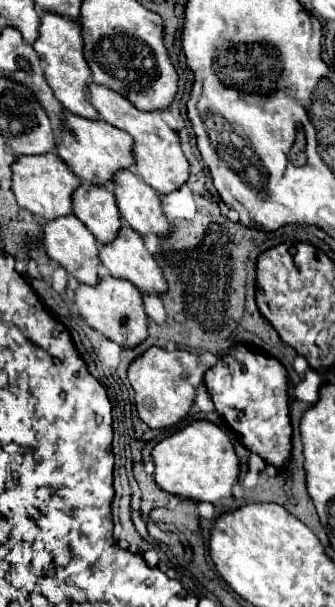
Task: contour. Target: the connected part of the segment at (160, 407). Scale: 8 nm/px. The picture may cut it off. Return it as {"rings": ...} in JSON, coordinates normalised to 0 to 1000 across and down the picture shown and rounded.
{"rings":[[[448,572],[430,585],[400,591],[400,598],[382,608],[382,624],[406,647],[400,664],[418,690],[448,707],[507,703],[537,690],[549,690],[579,664],[585,644],[603,634],[615,611],[621,611],[621,601],[609,601],[591,585],[555,575],[496,578],[484,572]]]}

